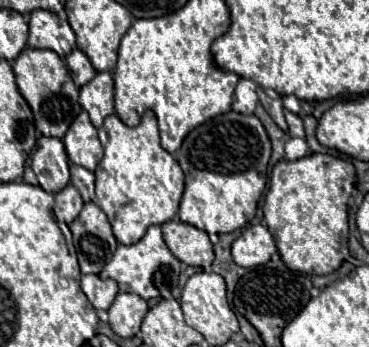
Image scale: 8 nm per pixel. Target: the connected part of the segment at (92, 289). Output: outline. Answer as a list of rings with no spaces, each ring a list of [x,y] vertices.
[[[95,274],[81,276],[81,290],[85,292],[95,310],[109,310],[119,292],[115,280],[101,280]]]

